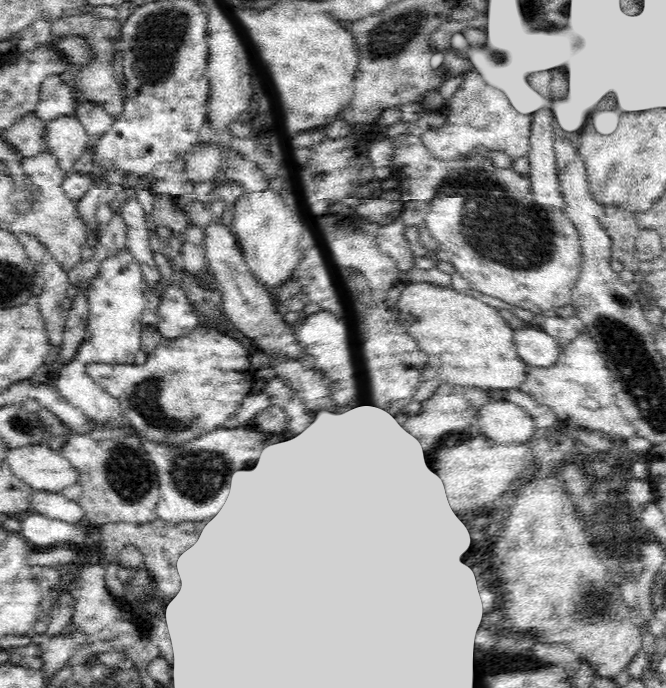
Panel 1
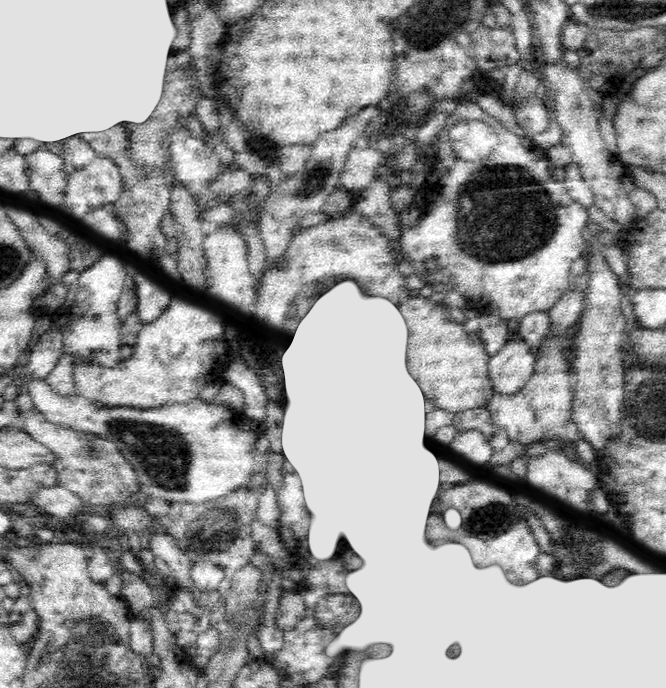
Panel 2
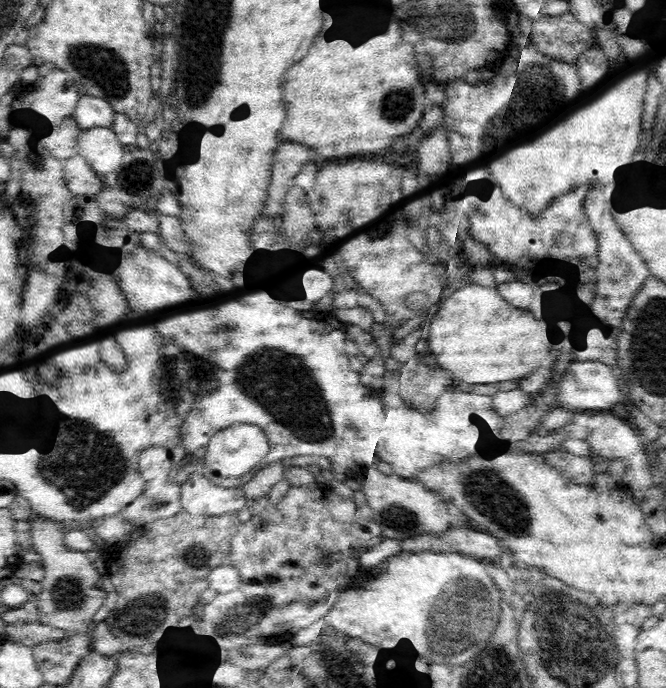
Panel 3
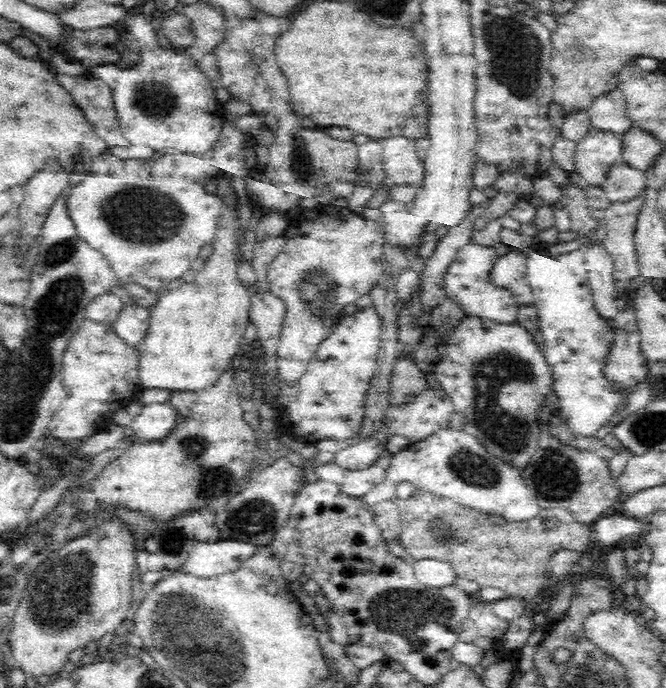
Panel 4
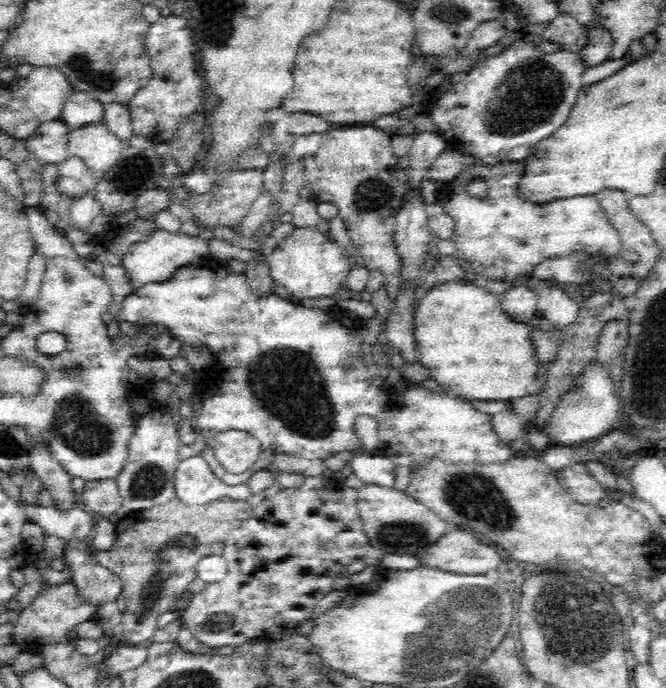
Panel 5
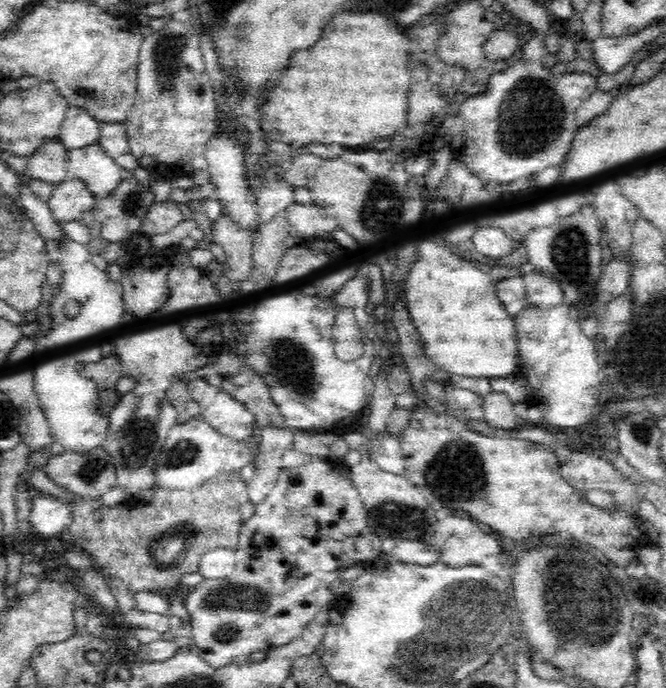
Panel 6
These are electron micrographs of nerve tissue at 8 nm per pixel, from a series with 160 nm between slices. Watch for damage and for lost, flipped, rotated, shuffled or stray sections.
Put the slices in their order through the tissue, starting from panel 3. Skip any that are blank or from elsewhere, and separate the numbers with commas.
3, 5, 6, 4, 1, 2

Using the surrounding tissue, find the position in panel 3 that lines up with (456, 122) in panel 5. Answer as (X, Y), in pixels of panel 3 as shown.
(462, 147)

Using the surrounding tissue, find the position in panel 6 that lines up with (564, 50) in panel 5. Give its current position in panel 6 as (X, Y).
(563, 74)

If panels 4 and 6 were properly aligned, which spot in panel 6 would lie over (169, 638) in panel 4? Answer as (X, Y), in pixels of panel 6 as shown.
(480, 634)

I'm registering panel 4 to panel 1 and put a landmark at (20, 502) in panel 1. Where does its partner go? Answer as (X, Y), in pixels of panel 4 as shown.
(663, 498)

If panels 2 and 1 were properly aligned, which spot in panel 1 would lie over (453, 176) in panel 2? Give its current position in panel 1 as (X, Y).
(421, 169)

